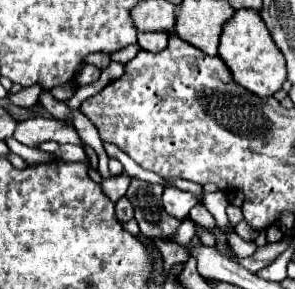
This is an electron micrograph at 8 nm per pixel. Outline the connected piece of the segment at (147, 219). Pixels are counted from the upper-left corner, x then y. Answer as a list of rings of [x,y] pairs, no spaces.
[[[131,178],[131,184],[125,196],[135,208],[135,220],[141,228],[141,234],[147,238],[155,236],[167,242],[167,234],[175,230],[173,224],[181,224],[181,222],[163,210],[161,194],[163,194],[161,184],[149,184],[149,182]]]

